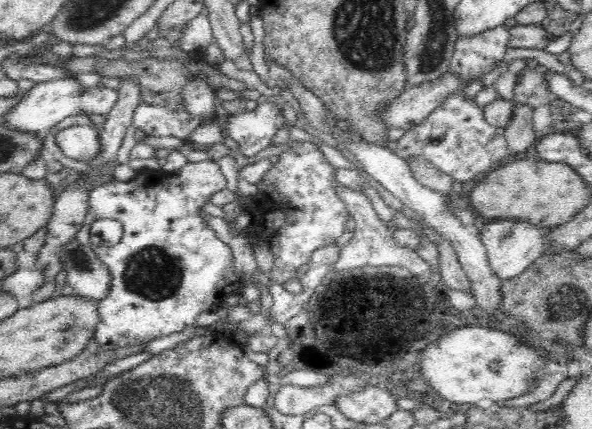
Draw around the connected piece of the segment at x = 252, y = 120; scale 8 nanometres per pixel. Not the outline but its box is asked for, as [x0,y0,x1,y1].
[221,99,284,156]

